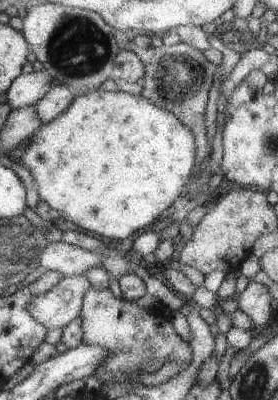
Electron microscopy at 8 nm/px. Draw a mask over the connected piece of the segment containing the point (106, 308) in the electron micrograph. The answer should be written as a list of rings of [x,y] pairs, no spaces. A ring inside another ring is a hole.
[[[92,287],[84,294],[80,317],[82,318],[83,336],[82,342],[88,345],[99,345],[106,350],[106,355],[100,367],[94,373],[102,378],[102,384],[110,380],[124,381],[128,378],[127,372],[141,372],[139,367],[145,366],[151,360],[161,362],[187,362],[192,359],[190,343],[183,341],[173,329],[171,318],[174,312],[167,309],[163,304],[151,308],[141,308],[127,300],[116,298],[109,289],[97,290]]]

